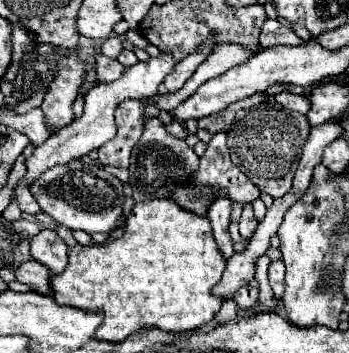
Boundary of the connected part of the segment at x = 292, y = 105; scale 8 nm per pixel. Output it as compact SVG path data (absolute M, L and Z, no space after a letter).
M287 91L275 95L275 101L277 101L279 105L291 109L291 111L301 113L301 115L307 115L307 111L311 109L311 103L309 103L307 97L303 97L303 95L295 95L295 93L287 93Z

